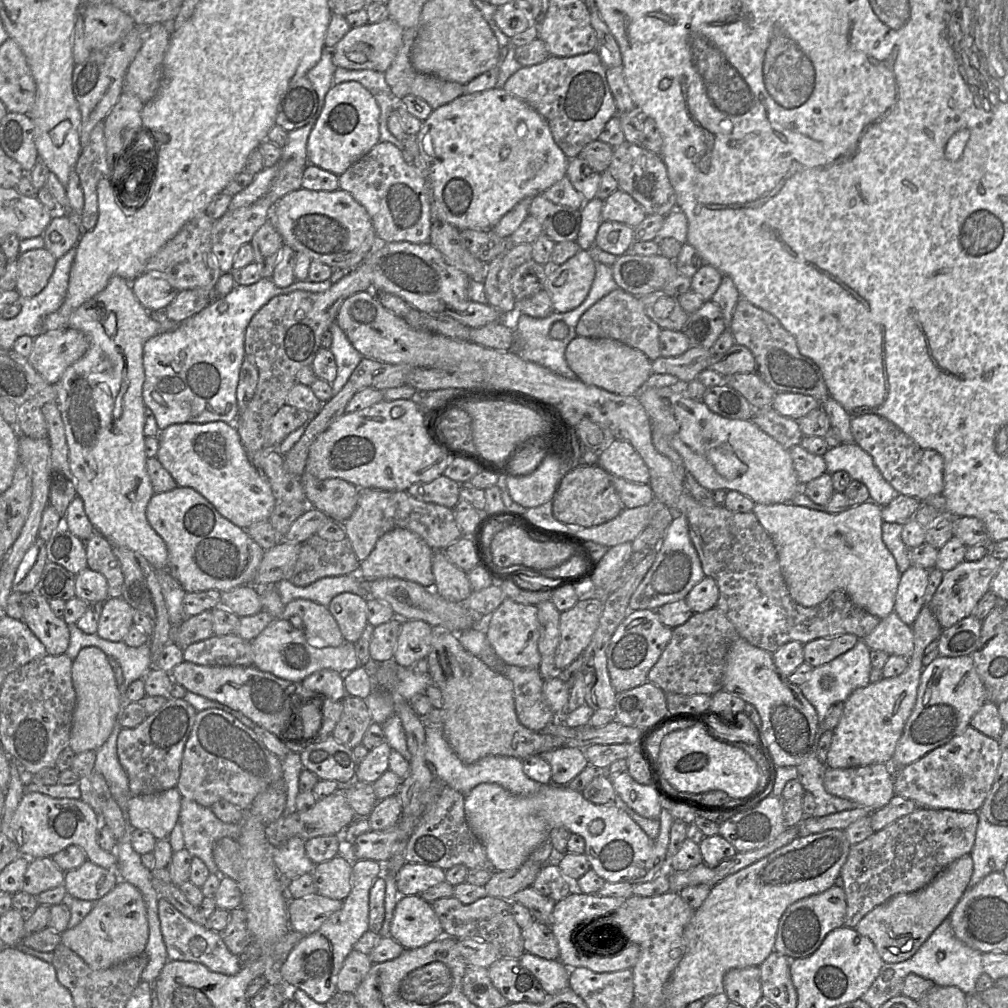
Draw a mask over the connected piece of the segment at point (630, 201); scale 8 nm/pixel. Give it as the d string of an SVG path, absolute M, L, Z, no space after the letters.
M617 189L605 201L602 208L603 221L616 221L632 228L638 226L646 217L642 205L628 193Z

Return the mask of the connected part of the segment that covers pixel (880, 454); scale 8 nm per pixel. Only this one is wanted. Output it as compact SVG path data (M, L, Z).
M864 414L851 418L854 443L869 453L884 479L899 494L923 501L929 496L941 494L944 488L944 460L934 449L919 446L889 420L876 414Z

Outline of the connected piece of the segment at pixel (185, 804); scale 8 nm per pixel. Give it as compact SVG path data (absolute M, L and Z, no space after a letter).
M182 797L179 814L185 848L193 857L200 858L212 874L219 874L213 859L213 846L221 838L237 840L241 823L228 824L219 820L211 808Z

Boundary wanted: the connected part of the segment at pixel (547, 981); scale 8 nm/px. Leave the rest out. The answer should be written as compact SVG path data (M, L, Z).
M525 952L519 961L538 979L548 996L569 988L571 969L560 960L547 960Z

